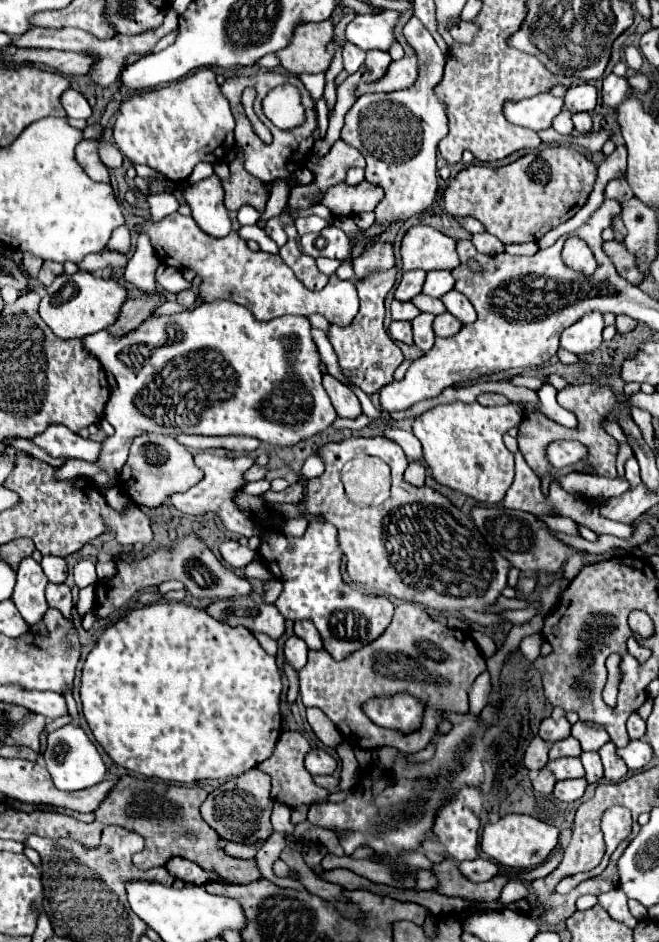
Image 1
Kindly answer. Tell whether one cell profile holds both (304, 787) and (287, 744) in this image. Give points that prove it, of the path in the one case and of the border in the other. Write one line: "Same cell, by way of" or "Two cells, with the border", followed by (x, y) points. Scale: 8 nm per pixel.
Same cell, by way of (290, 768)

